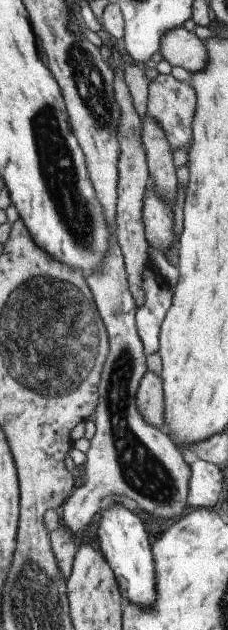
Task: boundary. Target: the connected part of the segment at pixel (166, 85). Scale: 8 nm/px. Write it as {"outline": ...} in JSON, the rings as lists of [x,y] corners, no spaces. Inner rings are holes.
{"outline":[[[159,74],[157,79],[150,81],[146,115],[159,123],[159,127],[163,129],[163,133],[171,145],[171,151],[174,152],[176,149],[189,151],[195,107],[197,107],[197,96],[188,81],[179,81],[172,74]]]}

